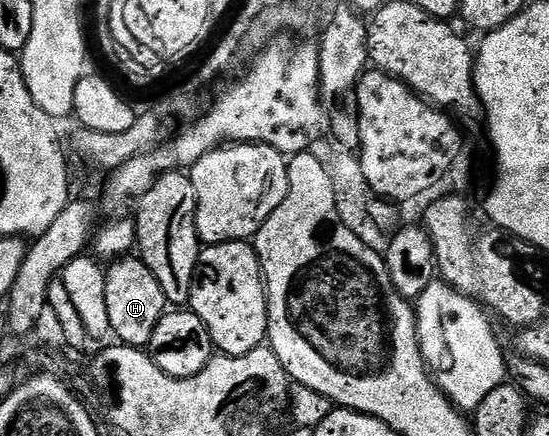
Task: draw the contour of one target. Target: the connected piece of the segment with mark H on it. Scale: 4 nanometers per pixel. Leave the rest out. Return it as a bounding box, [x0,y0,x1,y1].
[104,257,167,348]

